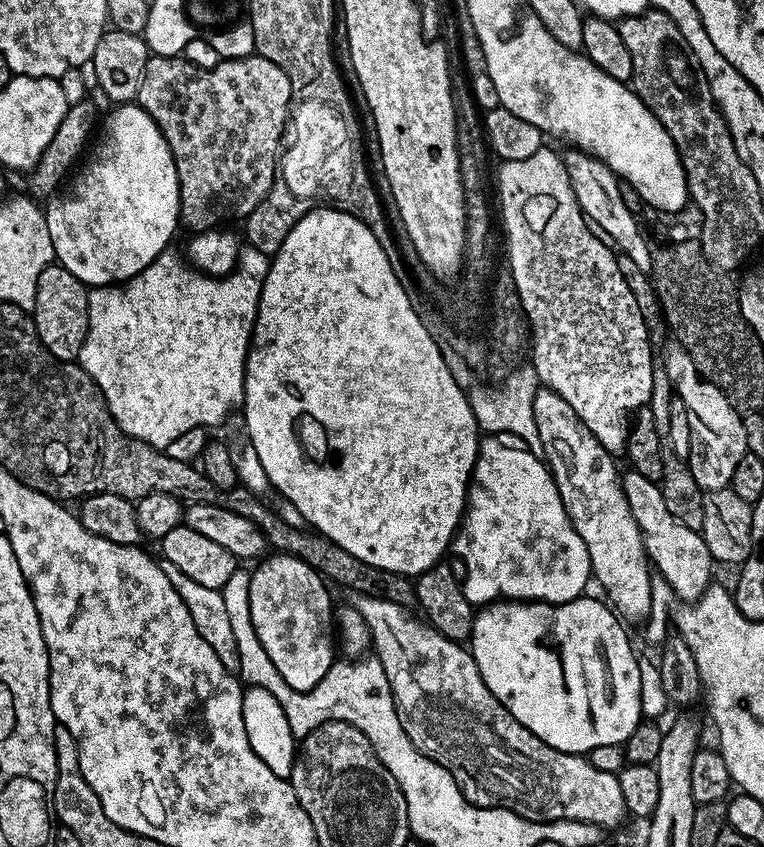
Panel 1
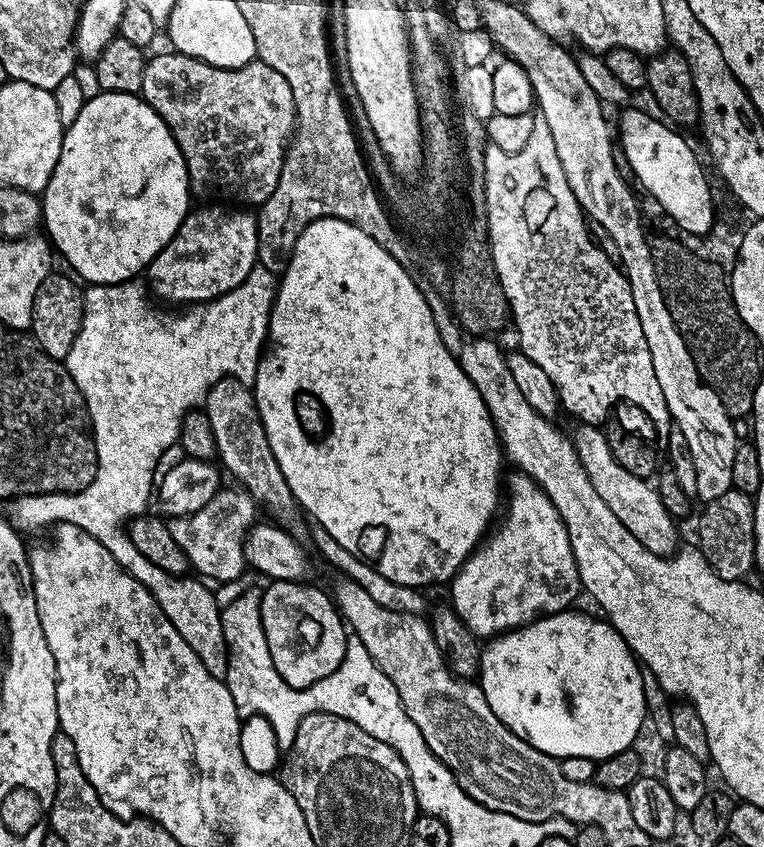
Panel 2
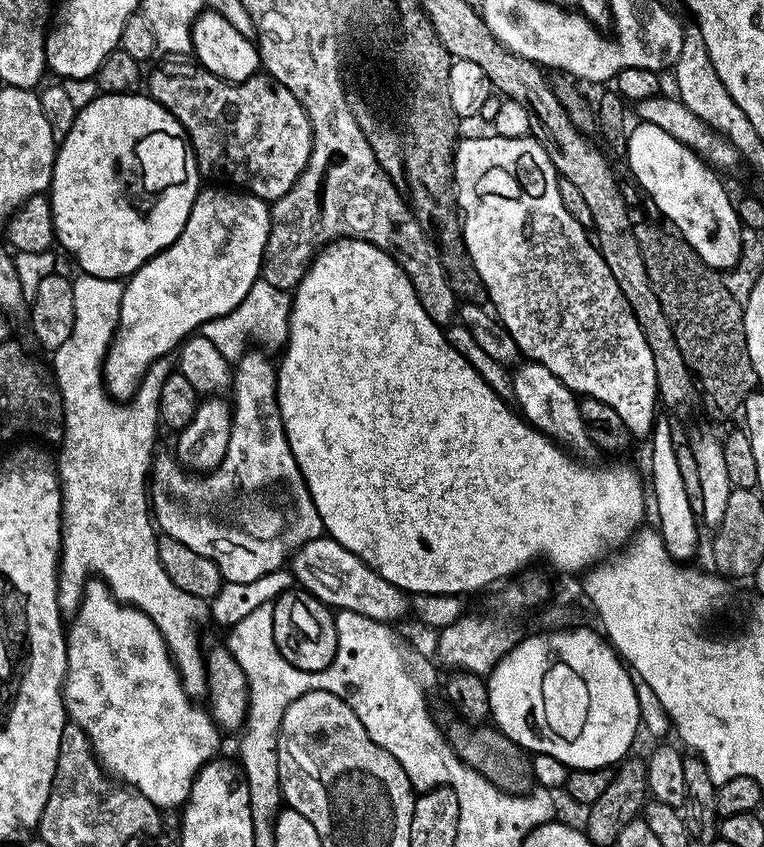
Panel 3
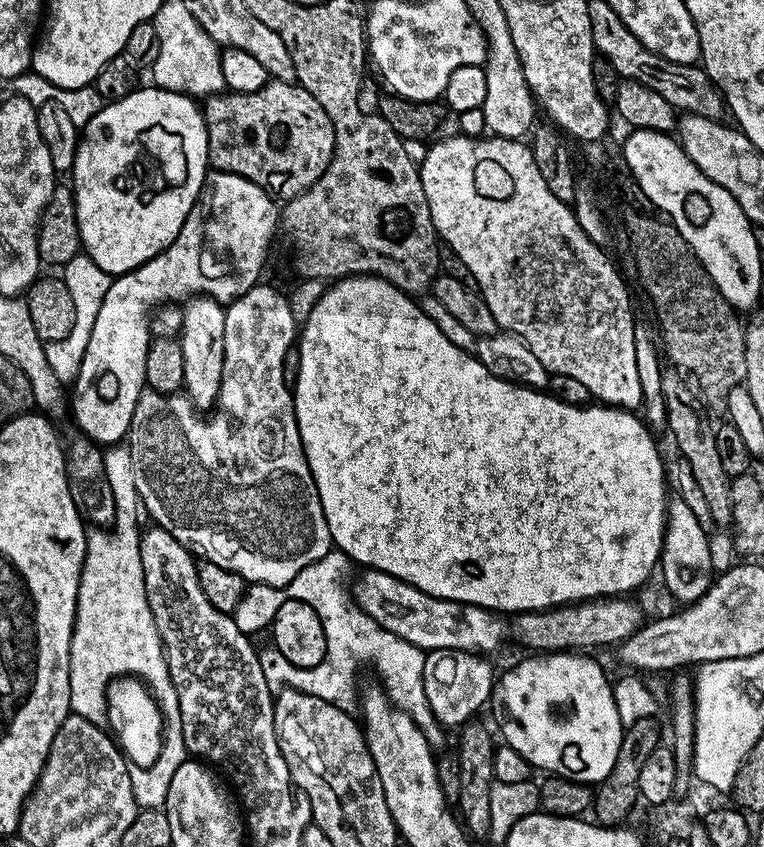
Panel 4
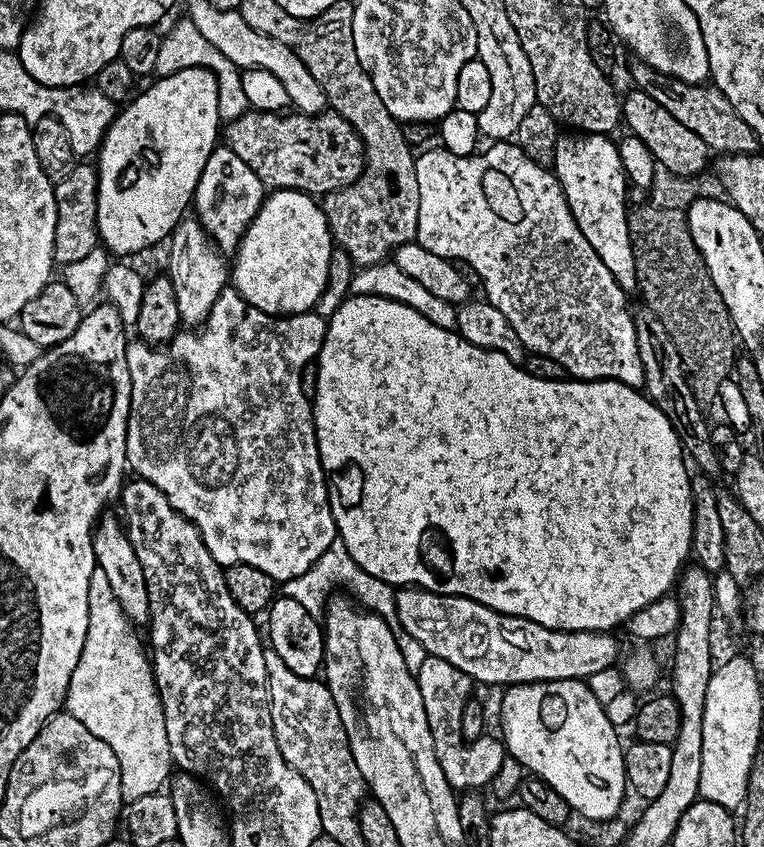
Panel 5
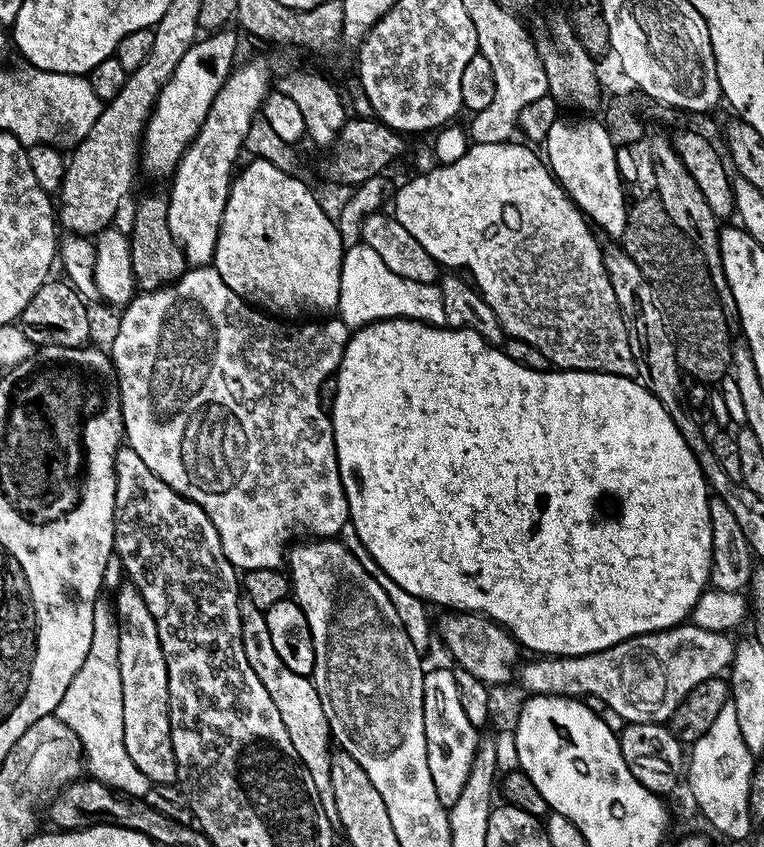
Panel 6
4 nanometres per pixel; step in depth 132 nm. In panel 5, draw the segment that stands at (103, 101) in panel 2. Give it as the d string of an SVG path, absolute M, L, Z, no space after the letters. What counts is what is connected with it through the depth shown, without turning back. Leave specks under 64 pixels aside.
M183 68L169 76L159 77L144 93L133 95L117 111L112 120L112 124L106 129L103 140L98 149L98 157L100 156L100 168L98 167L98 175L96 177L96 230L99 239L102 241L103 247L109 253L115 254L117 257L128 258L131 252L140 252L143 248L148 248L151 244L156 244L160 239L167 237L172 229L180 223L185 215L184 207L193 203L196 195L196 187L200 181L202 170L208 161L208 155L212 153L213 148L218 144L218 133L222 128L220 111L218 110L218 86L216 78L208 71L207 68Z

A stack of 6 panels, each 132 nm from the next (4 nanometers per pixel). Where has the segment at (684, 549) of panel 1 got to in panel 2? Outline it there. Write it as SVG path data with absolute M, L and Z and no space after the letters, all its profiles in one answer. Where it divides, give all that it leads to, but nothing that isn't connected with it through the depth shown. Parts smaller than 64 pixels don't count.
M577 423L575 427L576 433L571 433L570 436L572 445L575 446L578 458L591 484L594 485L594 490L598 490L602 502L610 506L618 522L622 522L622 526L626 526L626 530L630 530L630 534L634 534L634 538L638 538L638 542L646 546L646 550L659 556L671 557L678 548L677 521L666 510L666 506L662 506L659 491L649 481L630 474L630 470L614 462L614 454L610 454L610 446L606 442L603 431L597 425Z

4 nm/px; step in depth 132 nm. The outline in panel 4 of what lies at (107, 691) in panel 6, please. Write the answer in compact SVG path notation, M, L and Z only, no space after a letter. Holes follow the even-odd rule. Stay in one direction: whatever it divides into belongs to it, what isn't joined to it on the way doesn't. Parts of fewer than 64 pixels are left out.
M109 447L104 454L104 465L106 478L110 478L110 490L114 490L116 522L111 525L110 530L92 530L87 533L84 565L78 582L76 617L70 638L70 709L75 715L90 722L107 725L108 685L117 679L118 674L127 674L144 681L155 698L156 705L166 717L166 731L164 745L152 767L132 772L132 789L141 809L163 809L170 782L174 779L174 770L178 770L178 766L182 766L186 758L178 694L170 678L158 626L154 622L154 614L150 614L150 602L146 596L140 553L140 495L134 486L127 447ZM96 663L104 668L96 668Z

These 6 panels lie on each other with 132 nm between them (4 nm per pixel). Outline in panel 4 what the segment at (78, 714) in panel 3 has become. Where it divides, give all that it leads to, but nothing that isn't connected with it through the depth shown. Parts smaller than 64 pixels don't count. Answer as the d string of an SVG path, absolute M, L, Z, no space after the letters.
M117 678L108 685L106 699L108 701L107 727L129 765L140 770L151 768L164 745L166 717L156 705L156 700L148 691L144 681L139 678Z

